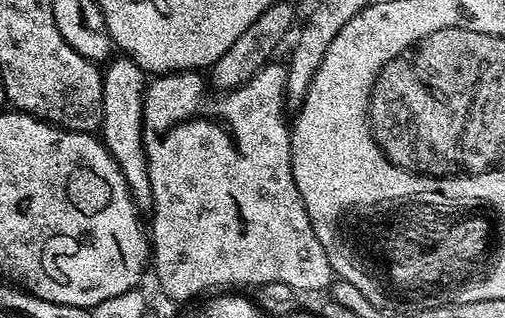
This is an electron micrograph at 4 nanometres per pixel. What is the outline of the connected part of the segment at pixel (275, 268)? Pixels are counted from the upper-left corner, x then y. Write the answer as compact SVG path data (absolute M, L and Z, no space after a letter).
M271 62L262 67L248 82L239 88L223 91L218 96L210 96L211 89L201 71L168 72L158 74L147 83L144 98L144 114L142 115L142 137L146 151L148 166L148 182L150 183L150 203L154 221L149 221L148 235L152 241L152 276L158 279L162 292L170 300L190 300L193 296L201 297L211 290L226 290L229 284L254 284L261 286L280 282L294 289L295 293L322 292L333 285L336 274L324 254L324 246L320 246L320 238L316 238L316 230L308 218L308 210L304 206L304 198L300 198L300 190L296 190L296 178L292 178L292 150L290 149L291 125L286 124L288 101L286 98L285 63Z

